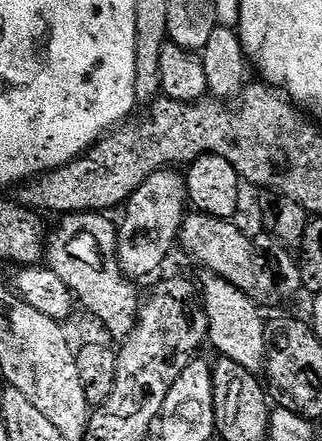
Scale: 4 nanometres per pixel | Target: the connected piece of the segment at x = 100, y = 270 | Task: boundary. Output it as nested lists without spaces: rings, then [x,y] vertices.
[[[71,213],[57,220],[58,228],[51,230],[46,244],[44,263],[67,285],[79,304],[99,319],[114,341],[125,341],[135,329],[140,310],[140,295],[133,282],[122,273],[116,244],[118,227],[102,213]]]

